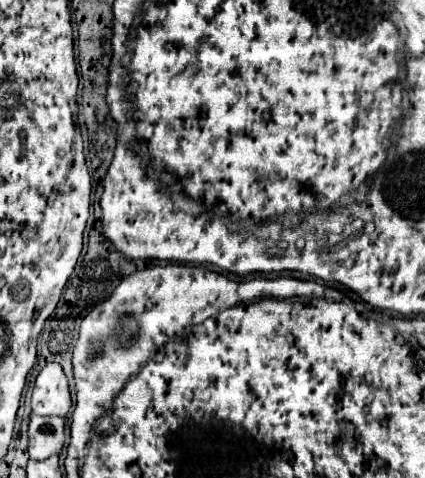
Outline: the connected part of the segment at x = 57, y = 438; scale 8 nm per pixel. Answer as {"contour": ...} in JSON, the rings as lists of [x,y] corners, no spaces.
{"contour":[[[30,417],[30,429],[28,429],[28,451],[30,459],[46,459],[50,455],[60,453],[64,447],[64,419],[62,417]]]}

